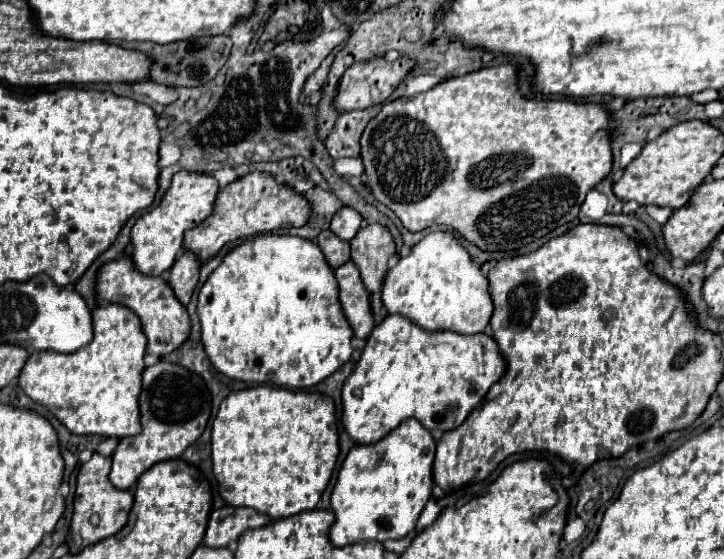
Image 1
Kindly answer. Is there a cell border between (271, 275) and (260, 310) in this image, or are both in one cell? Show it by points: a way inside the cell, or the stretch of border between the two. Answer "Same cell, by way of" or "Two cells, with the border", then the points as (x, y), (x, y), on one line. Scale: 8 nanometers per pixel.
Same cell, by way of (263, 294)

